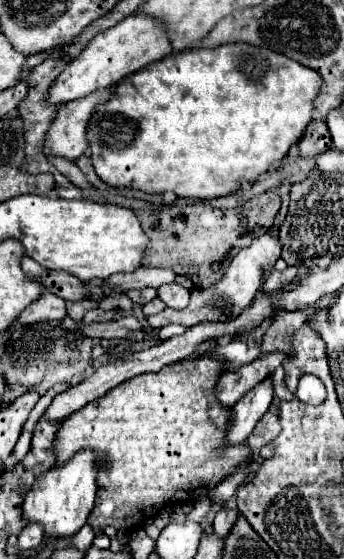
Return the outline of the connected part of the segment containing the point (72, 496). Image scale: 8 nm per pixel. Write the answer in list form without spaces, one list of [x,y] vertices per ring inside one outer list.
[[[83,450],[77,452],[67,464],[53,466],[49,472],[43,472],[35,478],[35,484],[31,484],[29,492],[25,494],[23,502],[23,516],[25,520],[39,522],[45,526],[45,536],[53,538],[71,538],[77,534],[77,530],[87,522],[87,516],[91,514],[91,508],[95,504],[95,492],[97,492],[97,472],[99,472],[101,458],[91,452]]]

